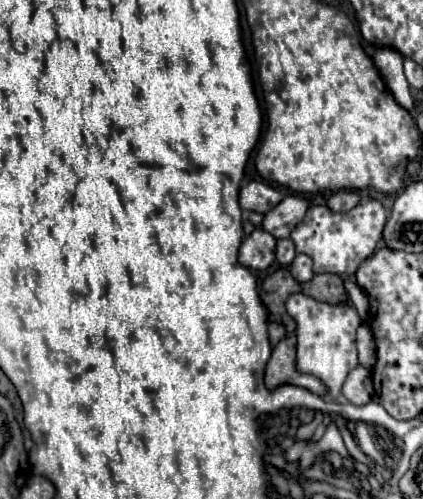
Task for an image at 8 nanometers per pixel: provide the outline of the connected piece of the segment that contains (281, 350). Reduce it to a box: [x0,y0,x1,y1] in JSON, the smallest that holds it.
[264,335,328,397]

